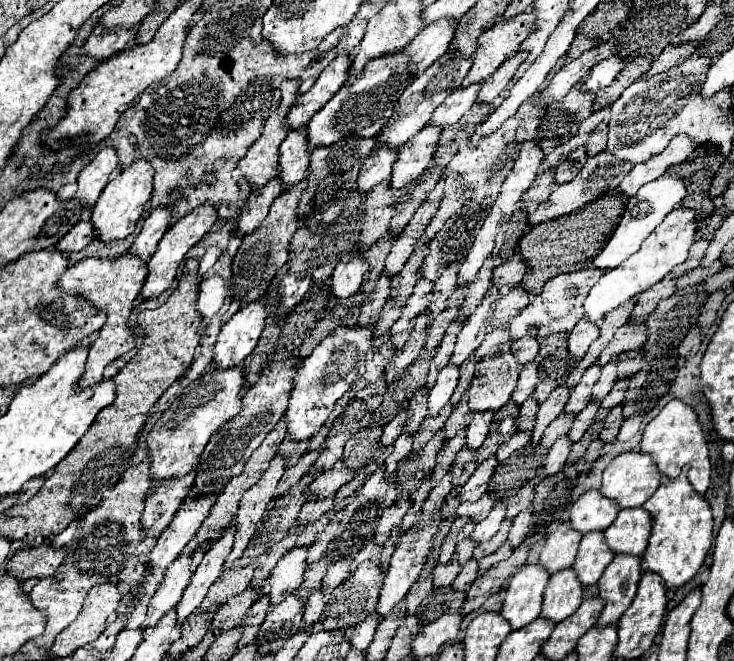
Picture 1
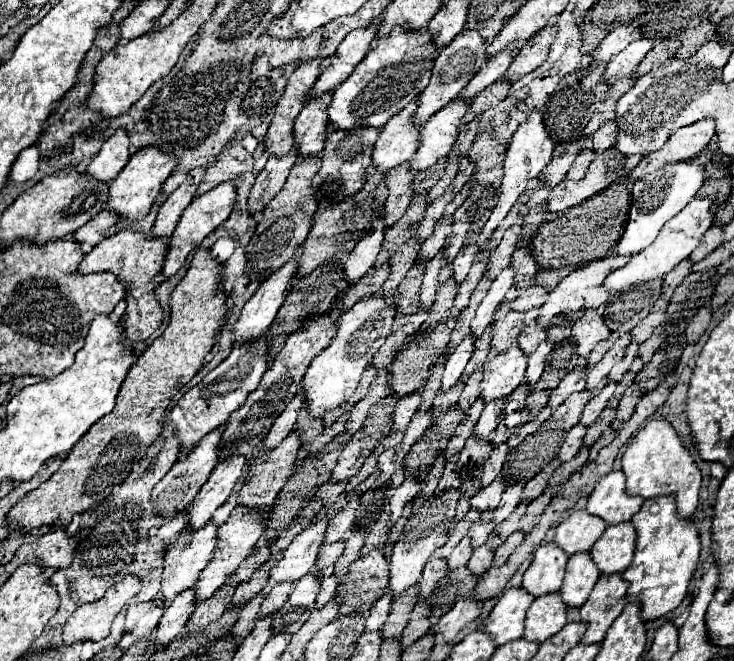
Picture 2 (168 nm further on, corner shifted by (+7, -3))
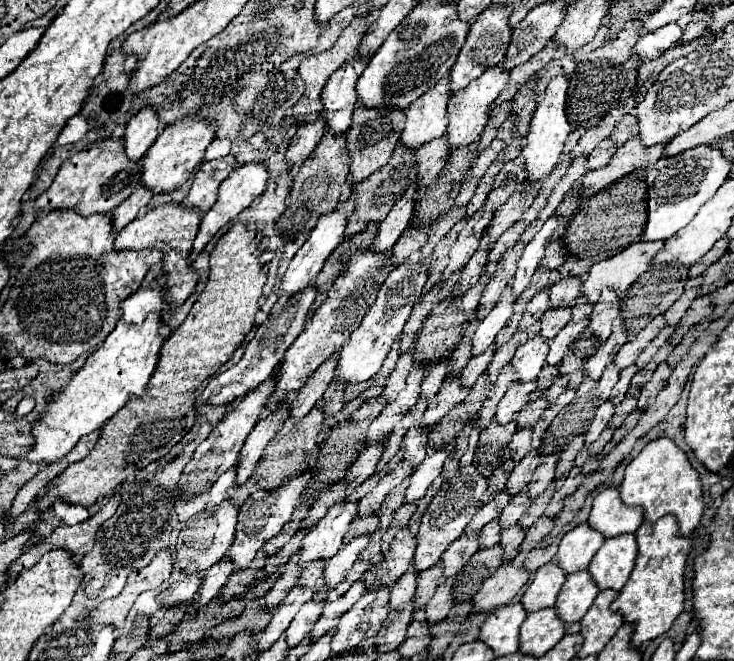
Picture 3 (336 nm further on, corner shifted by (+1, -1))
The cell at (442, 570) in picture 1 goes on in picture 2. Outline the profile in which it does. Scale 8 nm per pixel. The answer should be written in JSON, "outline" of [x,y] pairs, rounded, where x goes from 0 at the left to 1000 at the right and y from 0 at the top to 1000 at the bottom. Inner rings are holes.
{"outline":[[[632,811],[632,814],[627,817],[627,823],[619,829],[619,835],[613,838],[613,844],[610,844],[610,859],[608,859],[608,862],[613,865],[613,862],[621,862],[621,859],[627,859],[627,856],[635,856],[640,838],[643,838],[640,814]]]}

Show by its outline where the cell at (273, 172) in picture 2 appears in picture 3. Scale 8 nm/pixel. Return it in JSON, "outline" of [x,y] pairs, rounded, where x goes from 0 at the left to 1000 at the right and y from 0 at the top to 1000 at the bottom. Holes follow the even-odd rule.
{"outline":[[[441,179],[411,188],[395,215],[395,224],[390,230],[390,248],[401,251],[401,248],[411,245],[414,239],[420,239],[425,233],[425,227],[431,224],[431,218],[436,215],[436,209],[441,206],[441,200],[444,200]]]}

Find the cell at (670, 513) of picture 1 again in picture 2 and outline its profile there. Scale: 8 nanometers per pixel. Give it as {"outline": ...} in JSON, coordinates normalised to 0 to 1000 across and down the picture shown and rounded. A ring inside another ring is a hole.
{"outline":[[[896,750],[877,756],[861,787],[869,817],[861,853],[847,874],[856,880],[856,908],[869,905],[875,914],[875,935],[891,938],[918,923],[935,902],[940,874],[951,856],[954,808],[940,784],[926,784],[921,775],[918,750]]]}

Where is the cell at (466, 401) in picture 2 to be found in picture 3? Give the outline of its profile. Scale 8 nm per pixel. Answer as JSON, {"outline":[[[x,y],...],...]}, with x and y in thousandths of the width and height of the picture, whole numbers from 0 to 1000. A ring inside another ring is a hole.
{"outline":[[[695,517],[695,520],[687,520],[684,526],[678,526],[676,530],[676,536],[673,536],[673,542],[670,542],[670,548],[668,548],[668,554],[665,554],[665,560],[662,560],[662,566],[665,566],[665,575],[673,581],[676,578],[676,572],[678,572],[678,566],[681,566],[681,560],[698,545],[698,539],[700,539],[700,517]]]}

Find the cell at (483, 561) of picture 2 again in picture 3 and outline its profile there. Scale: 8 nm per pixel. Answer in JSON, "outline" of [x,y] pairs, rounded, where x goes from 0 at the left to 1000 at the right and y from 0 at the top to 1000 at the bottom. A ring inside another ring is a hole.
{"outline":[[[700,793],[700,796],[695,796],[695,799],[689,799],[684,805],[681,823],[687,826],[687,850],[692,850],[692,847],[706,841],[708,823],[714,820],[714,811],[717,811],[717,802],[708,793]]]}

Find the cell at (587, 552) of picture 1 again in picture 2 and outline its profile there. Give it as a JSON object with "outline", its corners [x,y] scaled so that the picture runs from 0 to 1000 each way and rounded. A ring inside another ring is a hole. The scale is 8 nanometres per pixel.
{"outline":[[[787,835],[777,841],[771,856],[771,874],[763,890],[771,917],[793,917],[801,908],[815,874],[817,865],[809,847],[804,847],[804,835]]]}

